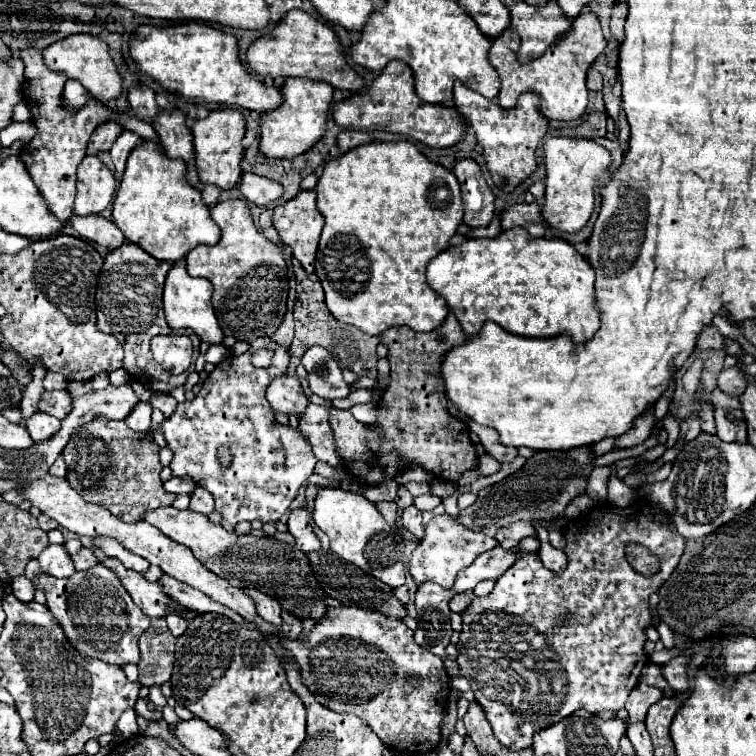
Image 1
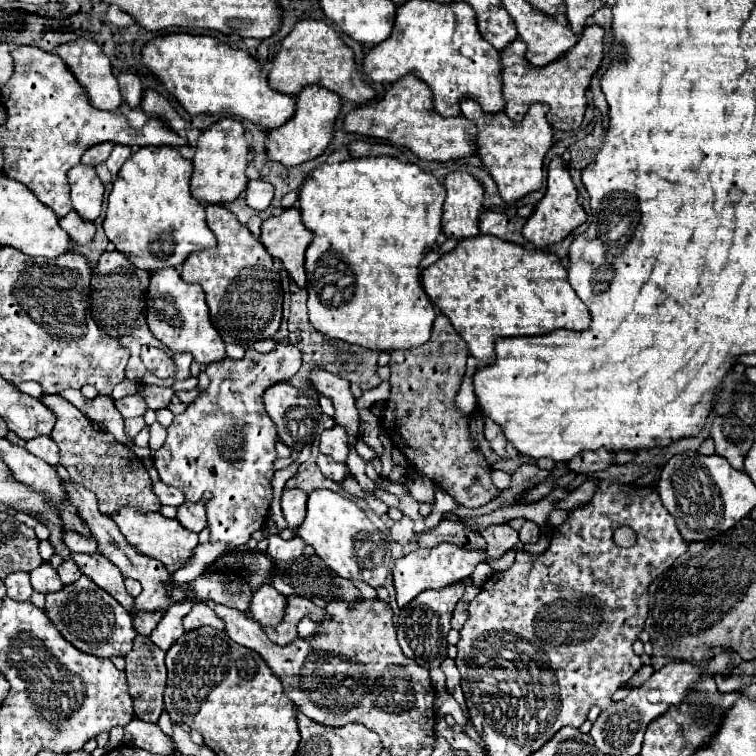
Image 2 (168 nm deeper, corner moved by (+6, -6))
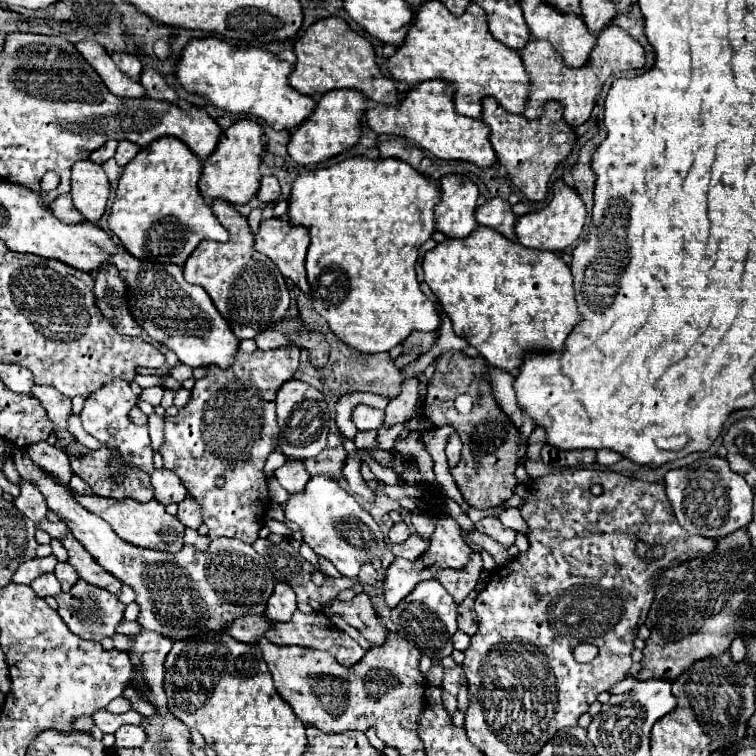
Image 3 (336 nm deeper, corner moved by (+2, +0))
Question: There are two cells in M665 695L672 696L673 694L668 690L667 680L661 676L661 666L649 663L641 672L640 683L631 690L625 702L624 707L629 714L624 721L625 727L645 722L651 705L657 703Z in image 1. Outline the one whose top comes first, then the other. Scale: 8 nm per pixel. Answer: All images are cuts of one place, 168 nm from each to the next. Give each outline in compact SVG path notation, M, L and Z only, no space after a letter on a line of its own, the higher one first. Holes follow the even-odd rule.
M649 663L643 668L640 675L640 682L658 686L658 689L662 689L666 696L672 696L672 692L668 690L667 680L661 676L661 666Z
M637 683L631 690L629 698L625 702L625 709L627 709L627 719L625 719L625 727L631 724L638 724L638 722L645 722L647 712L651 705L657 703L665 693L658 686L648 685L645 683Z

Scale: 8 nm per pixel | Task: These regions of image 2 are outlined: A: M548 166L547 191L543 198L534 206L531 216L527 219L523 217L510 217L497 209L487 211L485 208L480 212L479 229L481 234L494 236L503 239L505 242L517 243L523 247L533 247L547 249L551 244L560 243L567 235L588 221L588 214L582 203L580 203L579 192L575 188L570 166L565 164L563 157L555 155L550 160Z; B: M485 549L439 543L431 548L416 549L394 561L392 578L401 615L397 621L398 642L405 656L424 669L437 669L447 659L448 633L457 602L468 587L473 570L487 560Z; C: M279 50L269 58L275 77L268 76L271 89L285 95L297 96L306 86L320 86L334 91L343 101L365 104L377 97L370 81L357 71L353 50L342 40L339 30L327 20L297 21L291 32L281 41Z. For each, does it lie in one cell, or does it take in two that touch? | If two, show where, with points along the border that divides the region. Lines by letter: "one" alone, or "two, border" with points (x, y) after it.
A: two, border (526, 219), (521, 232), (532, 245)
B: two, border (467, 580), (462, 578), (439, 589), (423, 590), (401, 608)
C: one

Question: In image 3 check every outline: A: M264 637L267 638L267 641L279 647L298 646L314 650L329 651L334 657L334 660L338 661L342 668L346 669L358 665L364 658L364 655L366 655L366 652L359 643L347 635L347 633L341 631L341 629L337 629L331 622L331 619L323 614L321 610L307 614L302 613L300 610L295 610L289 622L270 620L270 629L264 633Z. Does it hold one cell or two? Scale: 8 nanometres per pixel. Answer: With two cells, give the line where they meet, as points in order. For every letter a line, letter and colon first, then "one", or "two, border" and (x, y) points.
A: one

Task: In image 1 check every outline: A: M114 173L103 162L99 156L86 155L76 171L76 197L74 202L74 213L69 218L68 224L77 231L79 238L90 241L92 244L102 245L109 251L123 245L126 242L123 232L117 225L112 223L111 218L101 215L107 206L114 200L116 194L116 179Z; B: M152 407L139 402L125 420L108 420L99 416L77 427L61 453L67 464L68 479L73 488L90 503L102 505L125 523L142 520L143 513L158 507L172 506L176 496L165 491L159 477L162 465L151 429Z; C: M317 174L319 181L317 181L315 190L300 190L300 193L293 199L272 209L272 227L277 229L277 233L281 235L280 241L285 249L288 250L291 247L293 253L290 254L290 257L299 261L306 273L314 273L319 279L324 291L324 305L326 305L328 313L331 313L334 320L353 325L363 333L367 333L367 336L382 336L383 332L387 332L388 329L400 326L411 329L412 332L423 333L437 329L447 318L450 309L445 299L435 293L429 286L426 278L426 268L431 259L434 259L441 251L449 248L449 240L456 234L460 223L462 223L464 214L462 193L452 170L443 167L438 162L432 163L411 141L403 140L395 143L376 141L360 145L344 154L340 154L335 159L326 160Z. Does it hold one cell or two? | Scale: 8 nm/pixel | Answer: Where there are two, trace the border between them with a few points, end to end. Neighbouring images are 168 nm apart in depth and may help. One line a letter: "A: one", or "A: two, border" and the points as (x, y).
A: two, border (74, 212), (82, 215), (100, 214)
B: two, border (123, 421), (137, 431), (150, 431)
C: two, border (314, 190), (316, 208), (323, 218), (323, 226), (320, 230), (315, 254), (314, 272)

